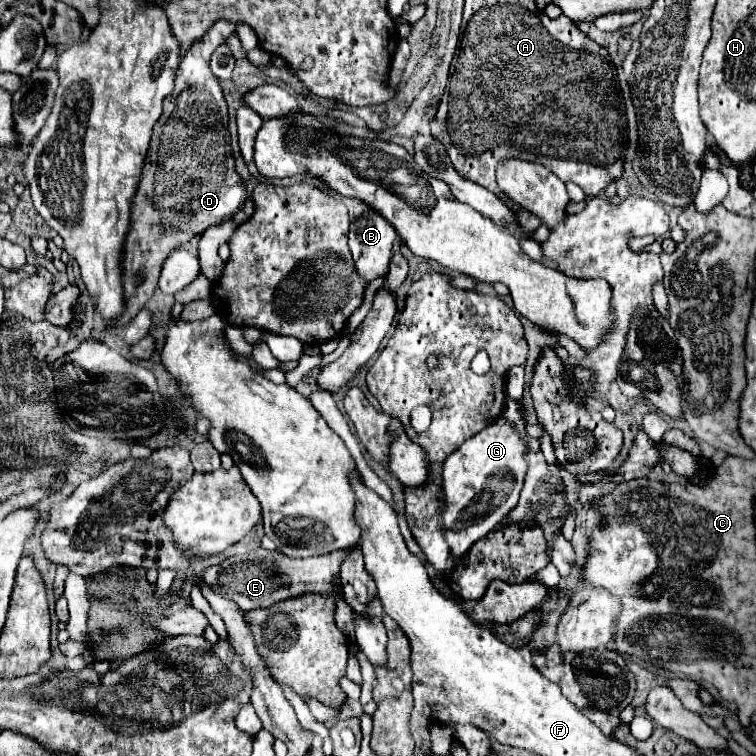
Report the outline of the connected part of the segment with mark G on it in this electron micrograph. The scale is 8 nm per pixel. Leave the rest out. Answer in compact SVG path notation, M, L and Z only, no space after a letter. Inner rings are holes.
M507 418L489 424L485 430L463 442L443 466L443 528L445 538L455 556L463 556L473 542L487 536L517 504L523 480L529 468L525 454L529 452L527 442L519 436Z

